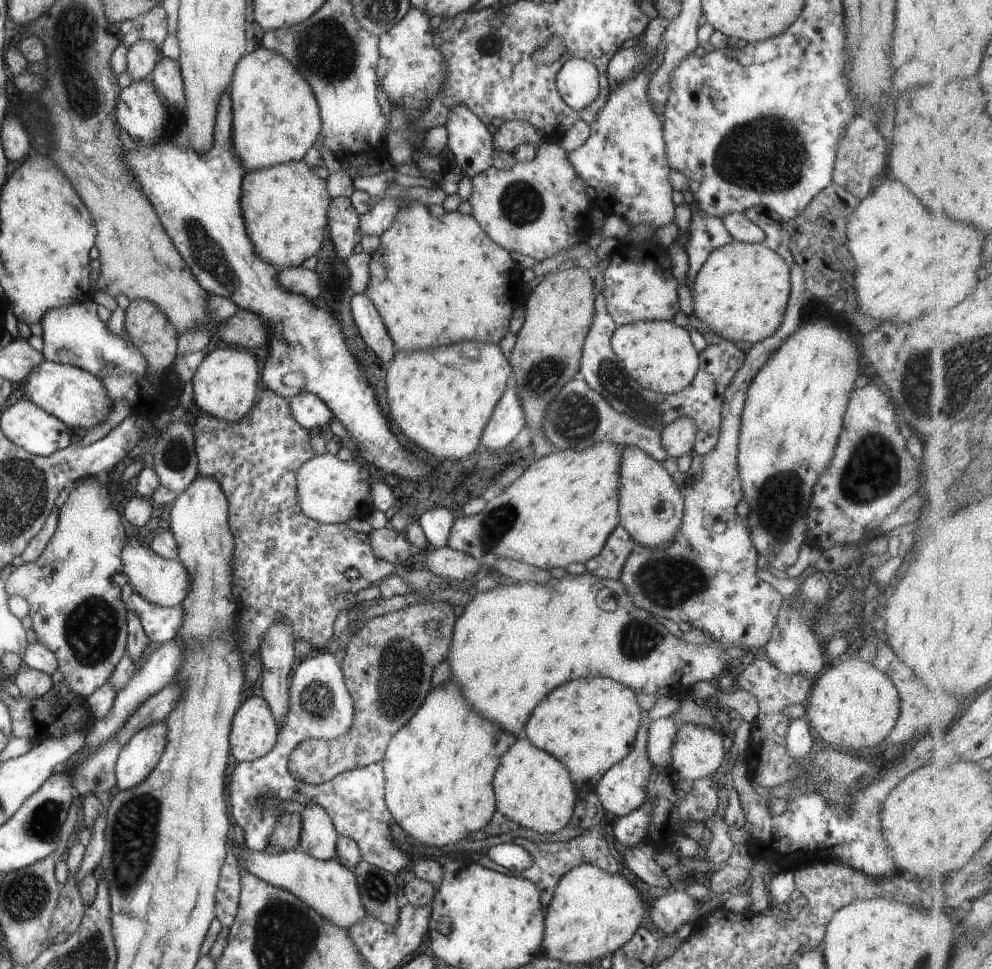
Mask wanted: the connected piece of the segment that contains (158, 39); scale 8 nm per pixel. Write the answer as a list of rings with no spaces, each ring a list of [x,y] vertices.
[[[161,5],[135,17],[132,26],[138,30],[139,40],[151,42],[157,48],[157,52],[160,52],[161,44],[167,37],[166,14]]]

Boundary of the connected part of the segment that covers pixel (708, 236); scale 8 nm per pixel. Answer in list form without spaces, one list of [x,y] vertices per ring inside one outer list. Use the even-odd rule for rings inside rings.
[[[697,210],[691,214],[685,241],[682,243],[687,256],[687,273],[685,283],[691,289],[694,277],[713,251],[713,248],[720,248],[732,242],[729,232],[723,227],[723,222],[719,217],[710,216],[703,210]]]

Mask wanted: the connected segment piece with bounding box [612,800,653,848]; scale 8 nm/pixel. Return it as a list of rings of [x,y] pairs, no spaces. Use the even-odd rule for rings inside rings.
[[[645,800],[640,808],[626,816],[618,817],[613,822],[613,836],[616,842],[624,846],[623,848],[633,848],[639,840],[646,837],[651,808],[653,808],[653,802]]]

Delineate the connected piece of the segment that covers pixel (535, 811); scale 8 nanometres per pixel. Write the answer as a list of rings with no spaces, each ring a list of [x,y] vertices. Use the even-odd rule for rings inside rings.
[[[519,737],[499,756],[499,764],[493,772],[491,790],[496,811],[518,827],[533,830],[538,834],[553,834],[568,825],[572,816],[576,792],[563,764],[559,764],[547,752],[541,752]]]

